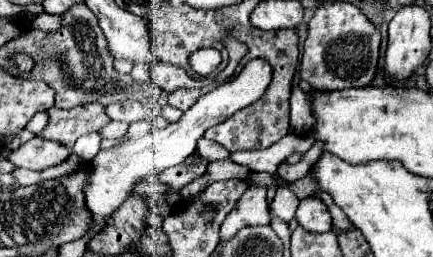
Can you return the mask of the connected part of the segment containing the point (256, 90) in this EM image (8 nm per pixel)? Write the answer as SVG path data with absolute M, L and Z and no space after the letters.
M249 60L235 78L231 78L231 80L219 84L217 88L209 90L207 94L203 94L187 112L183 112L179 122L167 124L167 128L163 128L163 130L151 130L149 134L145 134L139 140L123 142L109 150L101 150L91 162L93 172L89 176L89 184L83 190L85 204L91 214L91 222L95 226L99 226L99 224L107 226L113 220L113 212L127 200L127 196L131 192L131 184L137 178L141 178L145 174L153 174L153 172L159 174L161 170L165 170L169 166L181 164L187 156L191 156L195 152L197 140L203 136L203 132L207 128L225 122L235 112L239 112L239 110L247 108L249 104L253 104L255 100L259 100L263 96L263 92L267 90L269 82L271 82L271 66L265 60Z

